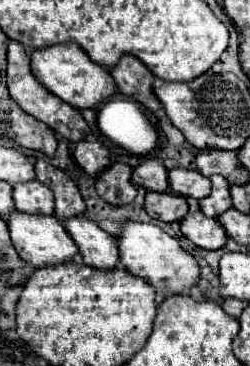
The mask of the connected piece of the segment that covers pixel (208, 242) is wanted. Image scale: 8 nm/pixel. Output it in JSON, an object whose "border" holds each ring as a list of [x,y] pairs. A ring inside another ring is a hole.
{"border":[[[189,199],[187,203],[189,203],[189,213],[181,221],[181,233],[189,241],[193,241],[197,247],[207,249],[207,251],[225,247],[227,233],[223,225],[217,219],[203,215],[203,211],[199,209],[199,201]]]}

